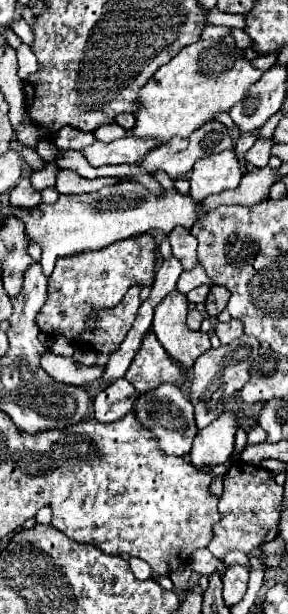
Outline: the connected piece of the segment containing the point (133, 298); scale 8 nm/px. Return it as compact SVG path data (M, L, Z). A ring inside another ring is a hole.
M137 285L129 289L121 303L117 303L113 309L99 309L95 329L91 329L91 333L83 333L79 341L91 345L95 351L105 355L115 353L137 317L137 309L141 305L139 291L141 287Z

